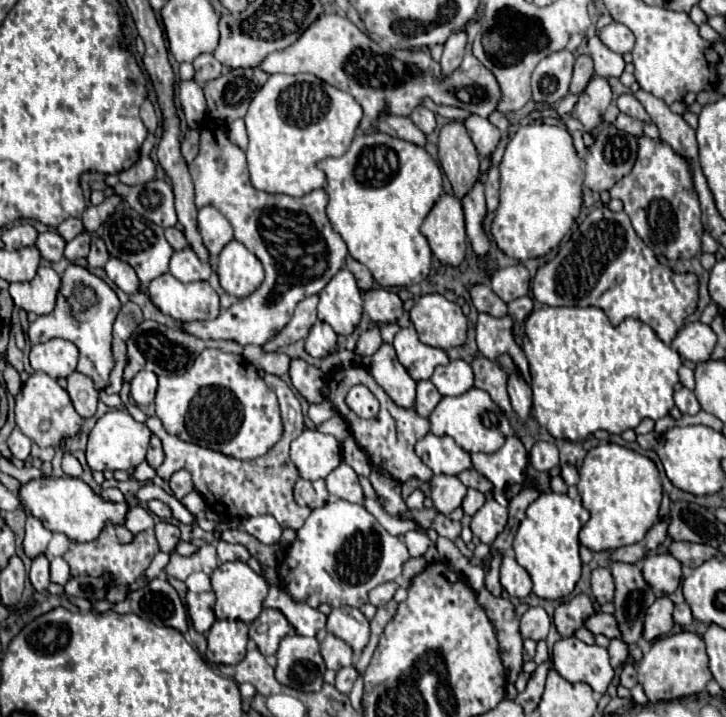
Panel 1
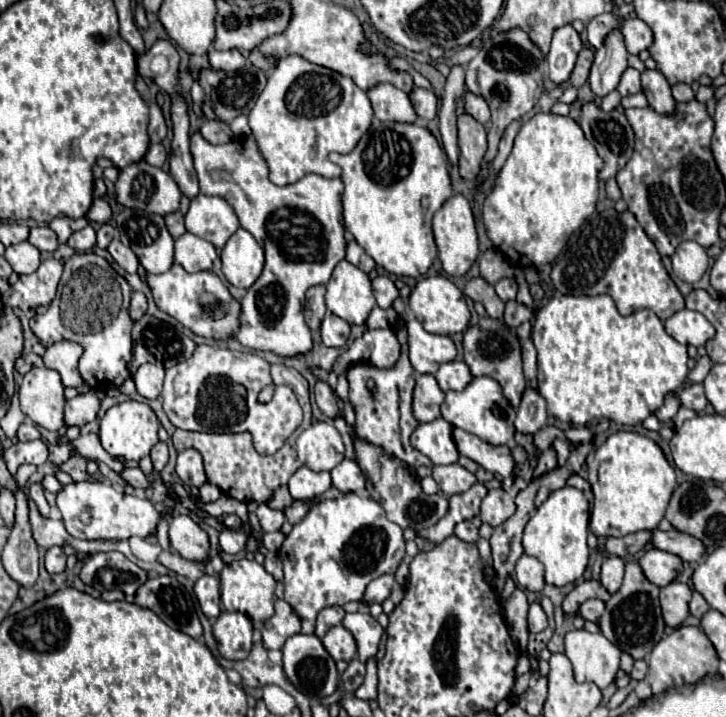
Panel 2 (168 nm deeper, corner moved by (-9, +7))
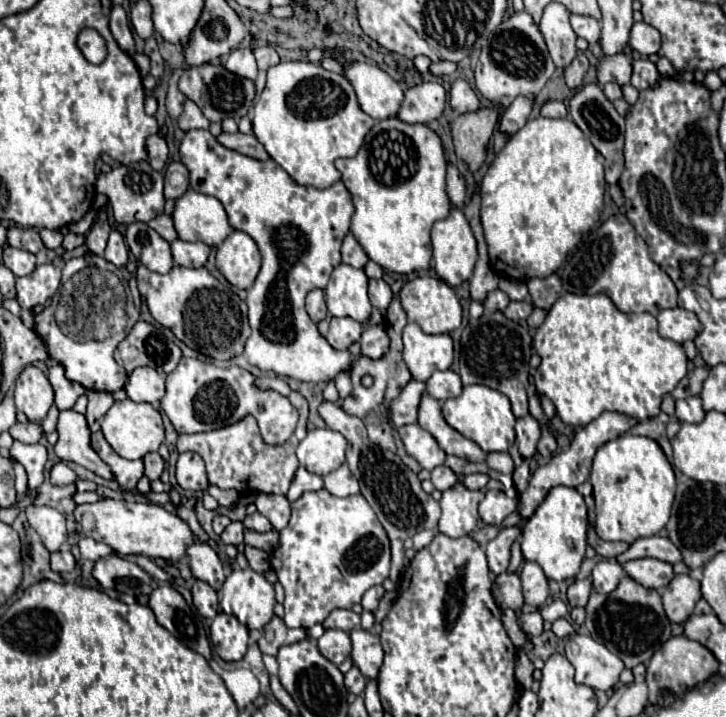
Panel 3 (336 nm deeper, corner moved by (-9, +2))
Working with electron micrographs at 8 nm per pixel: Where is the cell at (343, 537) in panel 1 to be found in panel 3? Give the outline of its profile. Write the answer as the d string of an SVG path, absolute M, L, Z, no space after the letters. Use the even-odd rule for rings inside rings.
M322 488L318 492L304 492L298 500L290 502L290 508L290 522L284 530L280 530L280 542L270 558L270 566L286 594L284 624L288 628L310 628L324 622L324 618L336 608L352 608L352 604L362 600L370 586L382 584L388 578L390 540L362 494L338 498Z

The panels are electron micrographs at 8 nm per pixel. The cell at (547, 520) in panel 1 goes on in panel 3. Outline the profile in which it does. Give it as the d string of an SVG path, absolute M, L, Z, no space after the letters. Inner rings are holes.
M554 486L536 512L526 520L522 530L522 556L524 560L538 562L550 580L574 578L580 570L586 552L586 504L584 498L568 486Z

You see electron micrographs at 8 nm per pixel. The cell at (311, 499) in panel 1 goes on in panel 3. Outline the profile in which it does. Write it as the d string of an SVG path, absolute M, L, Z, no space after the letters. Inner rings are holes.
M298 468L296 470L296 476L290 484L290 490L288 490L288 500L296 500L300 498L304 492L310 492L310 490L322 490L324 488L324 482L322 482L322 476L318 474L310 474L306 468Z

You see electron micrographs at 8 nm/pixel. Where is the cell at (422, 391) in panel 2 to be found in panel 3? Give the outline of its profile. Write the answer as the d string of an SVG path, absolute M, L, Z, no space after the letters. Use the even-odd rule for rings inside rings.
M410 380L406 388L400 392L398 398L392 400L390 404L390 418L394 426L404 426L404 424L414 424L418 416L418 402L424 392L424 384L418 380Z

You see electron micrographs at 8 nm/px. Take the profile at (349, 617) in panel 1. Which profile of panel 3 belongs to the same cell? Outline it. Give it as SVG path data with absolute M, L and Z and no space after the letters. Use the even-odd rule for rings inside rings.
M352 630L350 632L352 638L352 660L354 664L360 668L360 672L370 678L376 680L378 678L378 670L382 666L382 646L380 646L380 638L378 634L372 634L368 630Z

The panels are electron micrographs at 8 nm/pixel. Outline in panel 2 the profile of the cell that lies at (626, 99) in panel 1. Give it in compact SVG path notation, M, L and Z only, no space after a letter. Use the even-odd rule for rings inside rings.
M626 69L620 83L618 83L618 91L622 97L628 97L628 95L634 95L634 93L640 93L642 91L642 85L640 85L640 73L636 69Z

